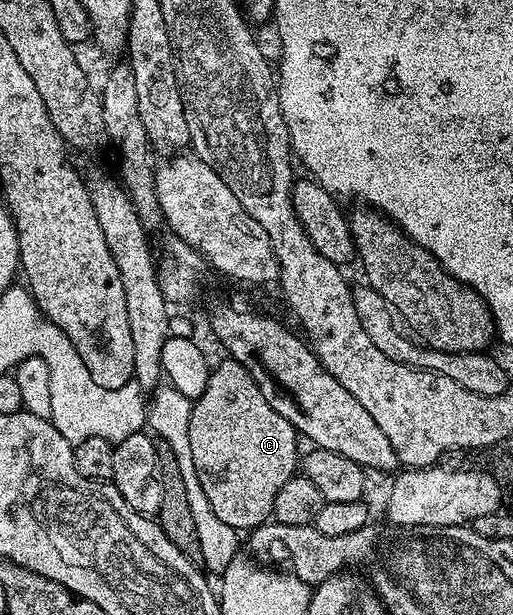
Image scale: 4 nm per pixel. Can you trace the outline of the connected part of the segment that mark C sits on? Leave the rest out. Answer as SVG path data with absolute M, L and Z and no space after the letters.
M224 357L219 367L207 375L205 392L191 404L189 416L189 448L193 452L193 465L197 467L197 480L205 488L205 496L217 512L217 520L225 520L234 530L250 532L264 525L273 515L273 500L285 488L290 478L296 477L301 462L300 435L294 424L285 420L261 392L259 383L239 362Z

